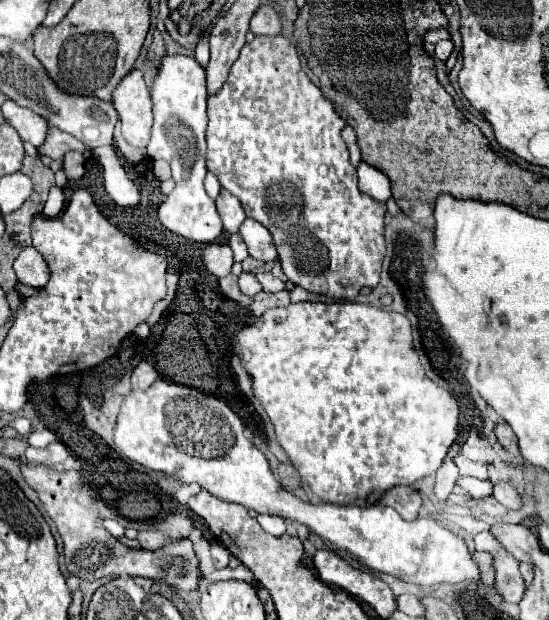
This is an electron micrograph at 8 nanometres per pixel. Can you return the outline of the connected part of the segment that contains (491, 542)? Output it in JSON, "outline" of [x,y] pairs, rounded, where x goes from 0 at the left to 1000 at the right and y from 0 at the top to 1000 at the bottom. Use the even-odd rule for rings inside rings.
{"outline":[[[887,855],[887,858],[876,858],[865,865],[865,887],[883,887],[898,897],[898,916],[902,916],[902,945],[916,965],[920,974],[942,974],[942,965],[953,961],[956,948],[953,948],[953,932],[949,932],[949,923],[945,923],[945,903],[927,894],[920,887],[920,881]]]}

